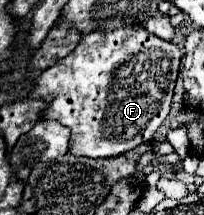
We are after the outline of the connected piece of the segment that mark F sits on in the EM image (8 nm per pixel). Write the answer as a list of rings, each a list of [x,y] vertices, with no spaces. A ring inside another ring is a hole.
[[[122,26],[114,32],[92,32],[80,40],[80,44],[58,64],[44,70],[28,98],[48,100],[50,104],[42,110],[40,120],[56,120],[72,130],[70,154],[86,158],[112,158],[130,152],[142,142],[150,142],[166,120],[170,110],[170,100],[174,94],[174,82],[180,68],[180,48],[174,42],[160,40],[144,30],[144,26]]]

